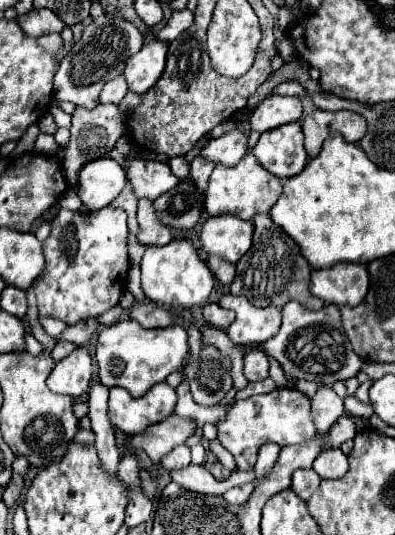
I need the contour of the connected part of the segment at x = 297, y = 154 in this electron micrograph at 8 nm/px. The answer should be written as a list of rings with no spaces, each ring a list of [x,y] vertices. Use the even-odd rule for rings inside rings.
[[[288,123],[260,135],[252,153],[274,175],[286,179],[304,169],[308,153],[304,149],[304,135],[300,123]]]

